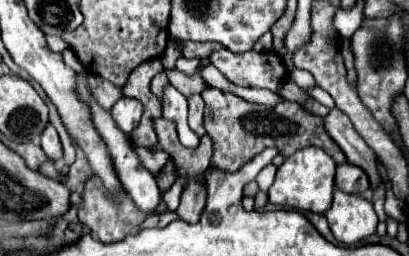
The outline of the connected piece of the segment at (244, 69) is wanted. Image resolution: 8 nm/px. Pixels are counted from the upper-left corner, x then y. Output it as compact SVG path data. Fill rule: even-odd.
M226 48L212 52L212 64L232 82L252 88L268 88L278 92L278 84L288 78L282 58L274 52L242 52L234 54Z

